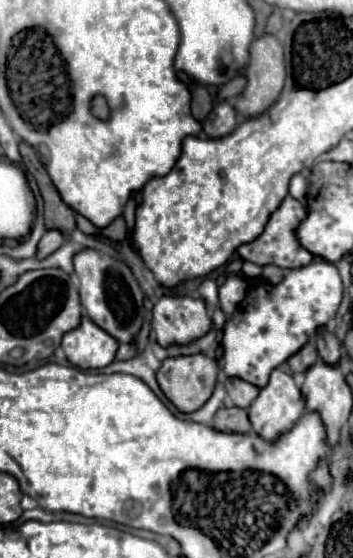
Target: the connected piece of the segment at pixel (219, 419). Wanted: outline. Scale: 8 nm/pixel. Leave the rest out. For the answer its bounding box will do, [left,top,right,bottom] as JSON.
[212,406,252,434]

